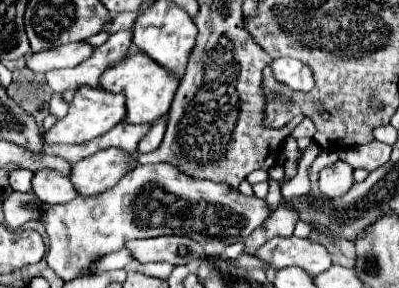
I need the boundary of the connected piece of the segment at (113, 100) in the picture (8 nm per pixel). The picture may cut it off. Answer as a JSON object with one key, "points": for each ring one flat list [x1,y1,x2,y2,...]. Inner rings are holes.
{"points":[[78,88,72,102,70,102,70,110,68,114,58,120,50,130,44,132,44,142,54,146,54,144,84,144,90,142,94,138,98,138,100,134,106,134,110,128,114,128,118,122,122,122,126,110,124,110,124,96,122,94,110,94,106,90,98,90,98,88]]}

